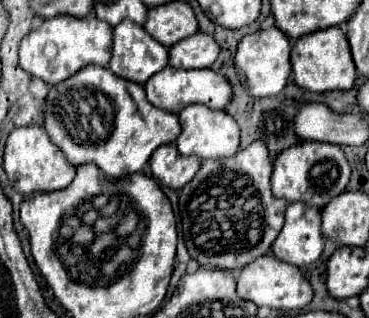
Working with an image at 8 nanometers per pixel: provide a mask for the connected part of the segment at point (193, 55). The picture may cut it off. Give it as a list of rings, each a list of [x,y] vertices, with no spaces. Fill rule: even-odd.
[[[196,32],[190,38],[180,40],[170,48],[170,58],[168,64],[172,68],[210,68],[214,60],[218,58],[218,44],[212,40],[210,34]]]

